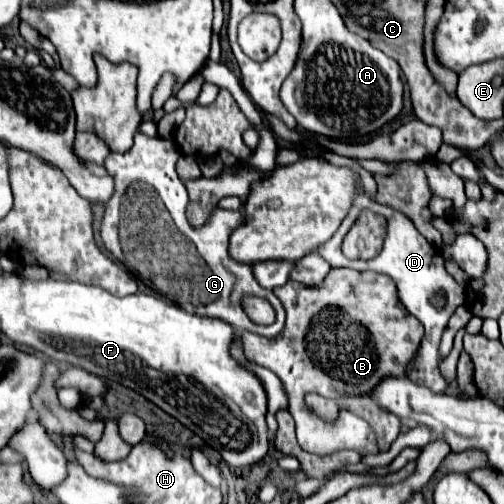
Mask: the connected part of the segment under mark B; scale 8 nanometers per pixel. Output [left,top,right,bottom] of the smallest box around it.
[241,269,423,455]

